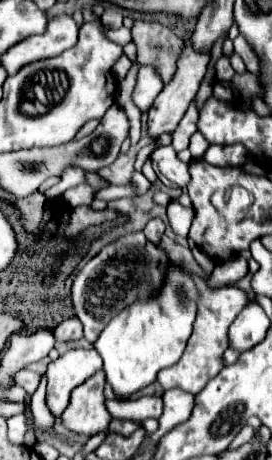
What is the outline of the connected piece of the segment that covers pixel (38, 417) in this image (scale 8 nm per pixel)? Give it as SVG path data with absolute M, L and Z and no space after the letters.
M44 374L37 392L31 396L31 410L33 410L33 416L35 416L37 430L51 436L53 434L53 426L55 426L55 418L49 414L49 410L47 410L47 406L43 402L43 396L46 396L46 384L47 378Z

